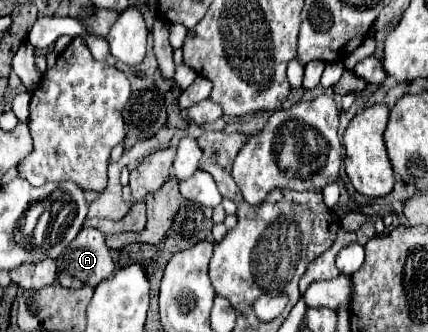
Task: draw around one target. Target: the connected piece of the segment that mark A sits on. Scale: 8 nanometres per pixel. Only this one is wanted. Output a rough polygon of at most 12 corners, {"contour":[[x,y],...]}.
{"contour":[[81,229],[57,257],[59,281],[95,287],[113,275],[105,235]]}

